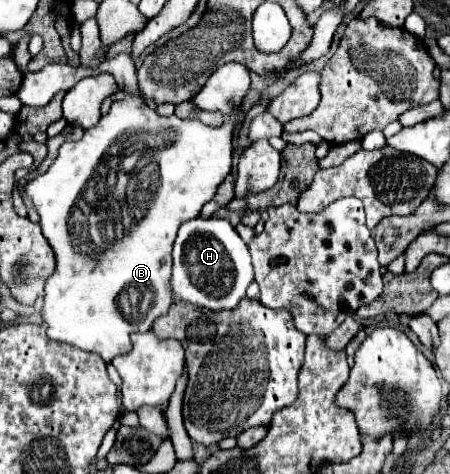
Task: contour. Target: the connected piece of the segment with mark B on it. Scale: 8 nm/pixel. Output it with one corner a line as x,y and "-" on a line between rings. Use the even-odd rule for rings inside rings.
116,55
114,59
108,59
106,63
102,63
98,67
102,73
110,73
116,83
120,85
122,93
124,93
124,99
120,101
114,101
108,115
102,115
98,125
96,127
90,127
84,131
84,137
78,139
78,141
68,141
60,147
58,151
58,157
54,159
54,163
48,167
46,173
34,177
30,183
24,185
24,193
32,199
38,215
40,215
40,227
42,227
42,233
44,237
48,239
50,247
54,249
54,255
56,255
56,269
54,273
46,279
46,293
44,293
44,305
42,305
42,311
40,311
40,317
42,317
42,323
46,325
46,333
50,339
54,341
62,341
62,343
70,343
74,347
80,347
84,351
94,351
98,353
104,361
112,361
116,355
126,355
130,353
132,345
130,345
130,333
132,331
150,331
152,323
166,315
170,305
172,305
172,293
170,293
170,265
172,265
172,243
174,243
174,237
178,233
178,227
184,223
184,221
190,221
194,217
200,215
200,209
206,201
210,201
218,189
218,185
230,175
230,169
232,169
232,135
234,135
234,129
236,129
236,123
238,123
238,115
244,113
244,103
240,105
234,105
234,109
224,115
224,121
220,127
208,127
204,123
198,123
196,119
180,119
178,115
170,115
170,117
162,117
158,115
154,109
150,109
146,105
146,101
140,97
140,91
138,91
138,81
136,81
136,67
132,63
132,57
130,55
-
94,233
100,233
102,237
102,245
96,245
92,241
92,235

